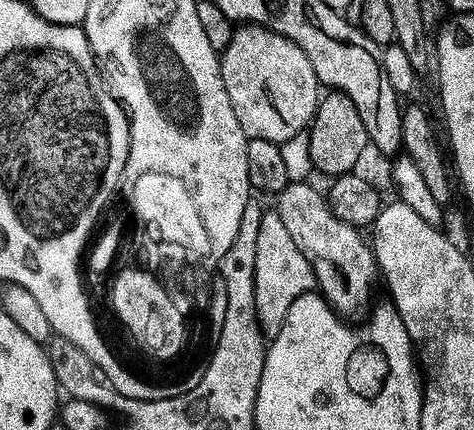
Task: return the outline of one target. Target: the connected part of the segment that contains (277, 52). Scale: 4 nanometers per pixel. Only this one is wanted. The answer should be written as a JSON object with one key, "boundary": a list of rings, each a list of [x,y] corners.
{"boundary":[[[236,40],[227,58],[225,76],[229,99],[233,103],[233,115],[237,115],[237,127],[241,127],[248,142],[281,146],[287,141],[298,141],[310,132],[313,119],[317,119],[317,111],[323,106],[325,94],[305,55],[301,55],[291,44],[268,40]]]}

